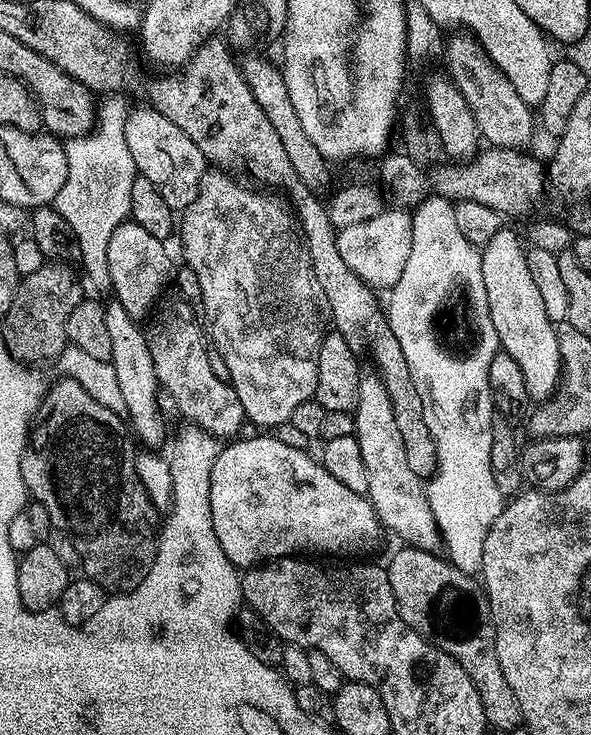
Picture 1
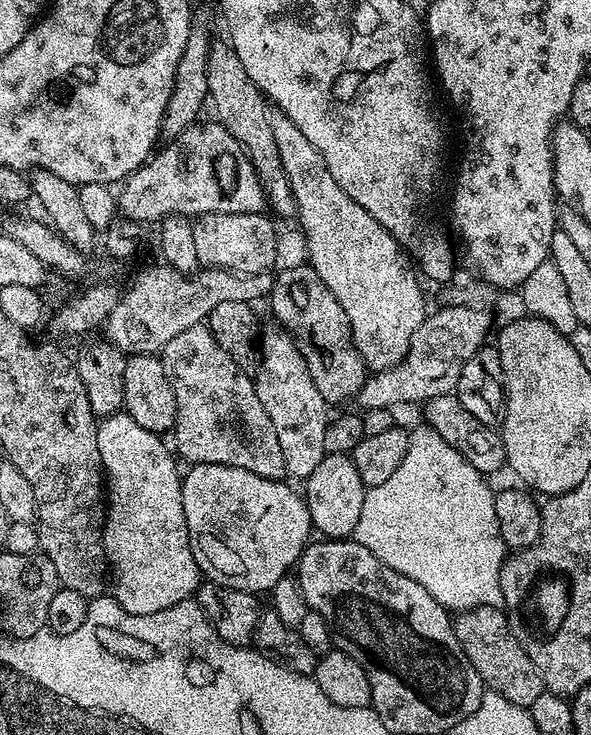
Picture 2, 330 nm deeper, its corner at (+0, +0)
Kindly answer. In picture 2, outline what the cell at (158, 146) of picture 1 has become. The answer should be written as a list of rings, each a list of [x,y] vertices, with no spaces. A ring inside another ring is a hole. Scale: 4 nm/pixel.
[[[264,212],[254,214],[206,214],[195,217],[192,229],[194,230],[194,246],[198,249],[198,258],[201,265],[209,268],[224,268],[227,272],[239,272],[242,276],[259,276],[269,271],[268,267],[276,260],[276,228],[272,225],[273,217]]]

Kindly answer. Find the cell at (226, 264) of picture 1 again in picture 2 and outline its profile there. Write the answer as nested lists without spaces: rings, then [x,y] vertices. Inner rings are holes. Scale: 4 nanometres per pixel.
[[[283,330],[268,332],[259,337],[260,365],[254,373],[254,383],[258,402],[266,406],[270,422],[274,422],[274,431],[278,434],[278,443],[282,445],[282,458],[286,458],[286,473],[289,477],[307,478],[314,474],[318,462],[326,455],[324,439],[326,426],[330,419],[330,405],[318,394],[314,378],[302,358],[296,343]]]

